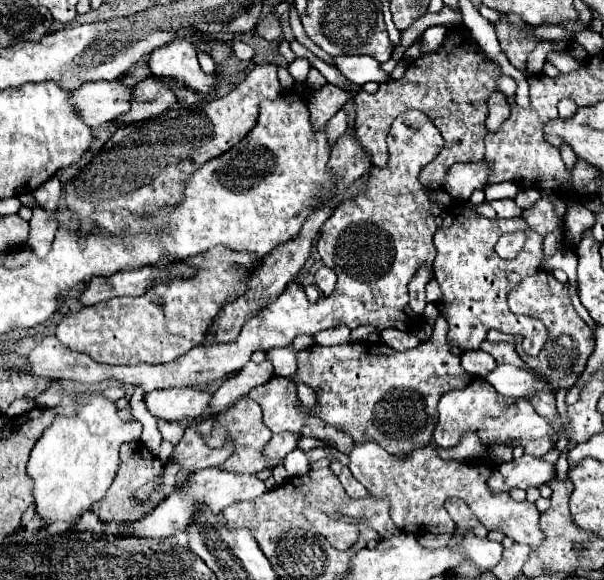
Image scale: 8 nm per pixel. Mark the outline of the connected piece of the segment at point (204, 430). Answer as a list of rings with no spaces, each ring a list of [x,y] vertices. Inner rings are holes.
[[[214,417],[186,427],[184,437],[174,447],[174,463],[164,467],[164,473],[162,473],[164,487],[176,485],[176,473],[180,469],[198,471],[198,469],[206,469],[210,465],[222,465],[222,461],[226,461],[234,453],[234,441],[230,441],[230,437],[226,437],[224,445],[218,449],[210,449],[206,445],[206,439],[210,437],[214,427],[216,427]]]

